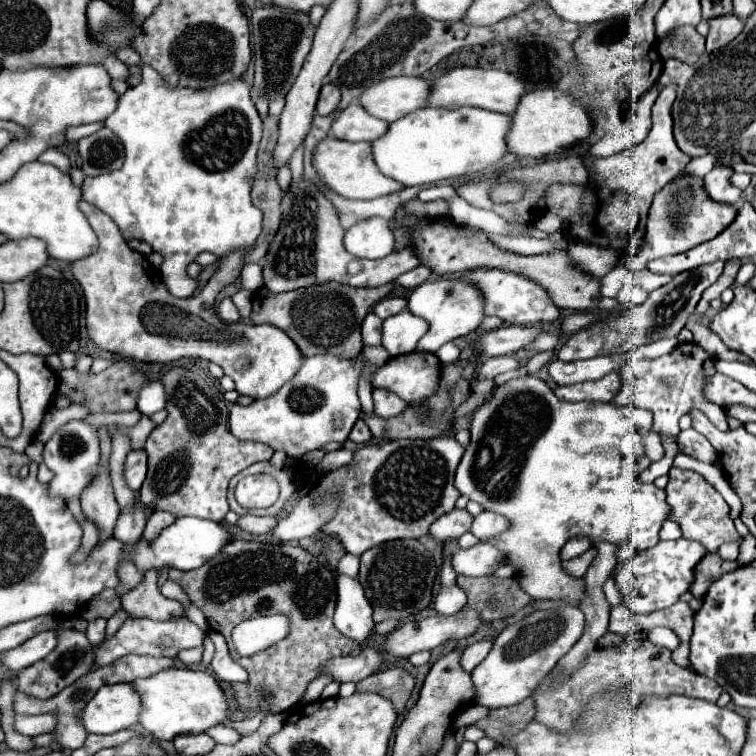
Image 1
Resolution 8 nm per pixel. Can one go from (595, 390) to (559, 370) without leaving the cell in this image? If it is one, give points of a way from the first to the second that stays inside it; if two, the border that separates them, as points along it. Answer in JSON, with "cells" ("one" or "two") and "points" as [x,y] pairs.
{"cells":"two","points":[[558,386],[583,383],[586,381],[595,381],[598,379],[602,379],[602,377],[605,377],[606,375],[613,373],[614,371],[619,372]]}

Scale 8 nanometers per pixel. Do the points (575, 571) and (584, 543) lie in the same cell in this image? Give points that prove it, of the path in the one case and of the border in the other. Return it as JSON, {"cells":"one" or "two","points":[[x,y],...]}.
{"cells":"two","points":[[562,561],[567,561],[568,559],[577,557],[578,555],[583,555],[588,549],[591,549],[593,546]]}

